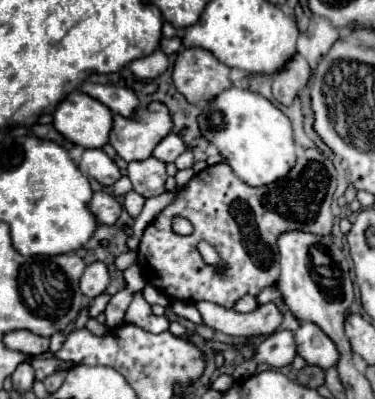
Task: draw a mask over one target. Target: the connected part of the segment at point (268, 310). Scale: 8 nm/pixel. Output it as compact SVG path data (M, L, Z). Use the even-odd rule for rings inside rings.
M198 302L196 308L206 326L218 326L220 332L230 334L230 336L248 336L248 338L268 336L278 330L284 318L276 302L262 304L252 314L240 314L234 310L226 310L212 302Z

